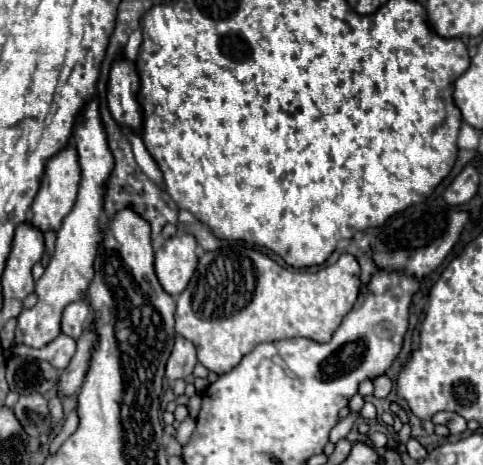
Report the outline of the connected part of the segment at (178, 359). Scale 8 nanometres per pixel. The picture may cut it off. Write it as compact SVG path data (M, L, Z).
M178 336L176 338L176 344L172 348L172 354L168 358L168 364L166 364L166 378L170 382L178 380L178 378L186 378L192 374L194 366L196 366L196 348L190 340Z

